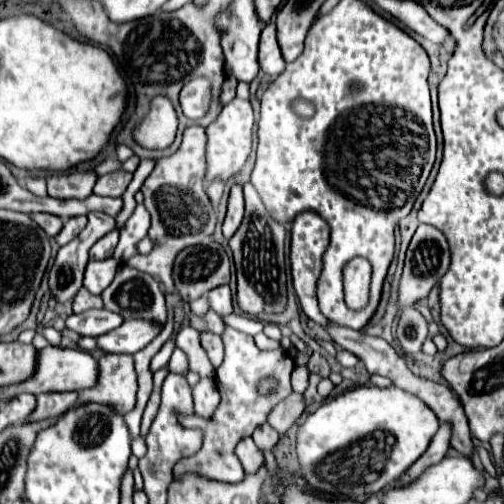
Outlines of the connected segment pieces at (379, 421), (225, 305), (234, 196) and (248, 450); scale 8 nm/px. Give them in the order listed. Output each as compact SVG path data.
M362 385L322 403L298 427L296 455L300 463L300 475L306 479L310 489L330 497L336 493L336 499L356 499L358 487L358 501L364 501L366 497L384 491L388 485L398 481L402 473L428 449L438 427L440 423L432 409L428 409L418 397L394 387L378 389L372 385Z
M220 285L208 293L210 309L214 309L220 317L226 317L232 313L232 293L228 285Z
M234 185L230 191L230 201L228 201L228 213L222 225L222 233L226 239L230 239L236 229L240 227L240 221L244 219L244 197L242 197L242 187Z
M244 437L238 445L236 445L236 455L246 471L246 475L258 473L258 469L264 465L264 453L260 447L256 447L256 443L252 441L252 437Z

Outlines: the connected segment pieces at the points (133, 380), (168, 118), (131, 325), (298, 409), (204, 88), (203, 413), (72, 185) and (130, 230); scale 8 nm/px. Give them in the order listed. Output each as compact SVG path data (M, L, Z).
M104 355L100 357L100 381L94 389L80 391L78 403L110 403L120 413L126 413L136 403L138 375L130 355Z
M156 95L150 101L150 111L134 127L134 141L144 149L168 149L176 137L178 117L172 101L164 95Z
M132 319L132 321L124 321L118 329L96 337L96 345L104 353L134 355L136 351L144 349L158 333L160 333L158 325L142 319Z
M290 393L284 401L280 401L270 413L268 413L268 419L266 423L276 429L278 433L286 433L294 423L296 419L302 415L304 411L304 397L300 393Z
M196 77L180 91L180 105L186 117L200 119L208 113L212 101L212 87L206 77Z
M204 377L200 379L194 387L192 387L192 397L194 397L194 411L200 417L210 417L212 411L218 407L220 403L220 395L218 389L214 385L212 379Z
M68 171L46 177L48 195L56 199L86 199L92 193L92 187L96 183L94 171Z
M136 205L132 217L124 223L124 227L120 229L120 243L114 251L114 259L118 263L126 261L128 257L132 257L136 253L136 243L146 237L150 227L150 215L144 209L144 205Z

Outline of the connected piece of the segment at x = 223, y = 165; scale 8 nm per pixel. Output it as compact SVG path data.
M234 97L220 113L220 117L206 129L208 145L206 145L206 173L204 173L204 187L208 187L212 181L228 181L232 179L246 163L250 151L252 151L252 125L254 125L254 113L250 101Z

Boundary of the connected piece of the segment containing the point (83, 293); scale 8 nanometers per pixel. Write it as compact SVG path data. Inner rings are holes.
M84 287L74 297L74 313L82 313L88 309L100 309L100 307L102 307L102 299L96 295L90 295Z

